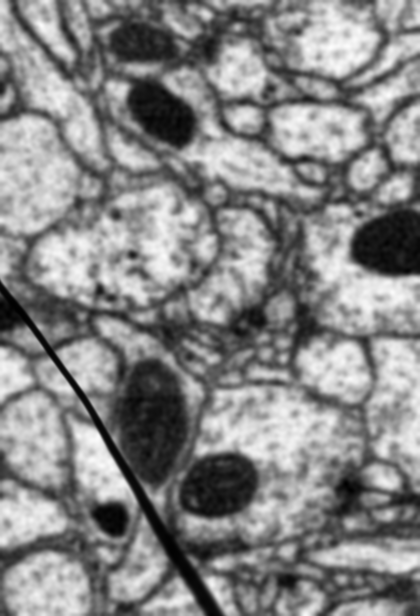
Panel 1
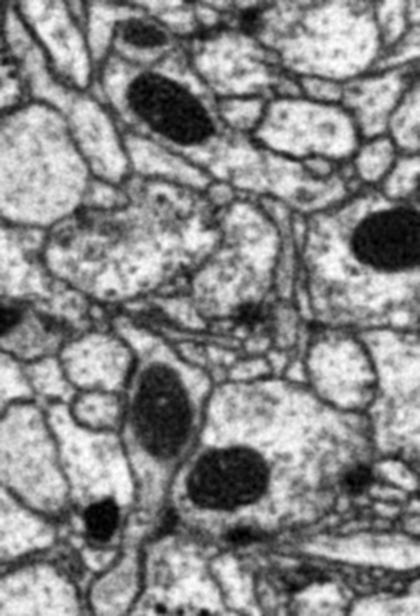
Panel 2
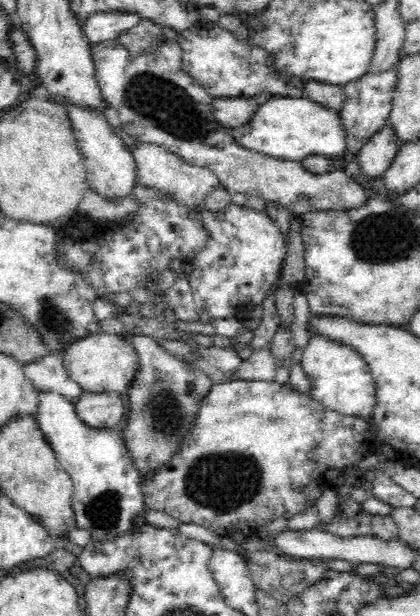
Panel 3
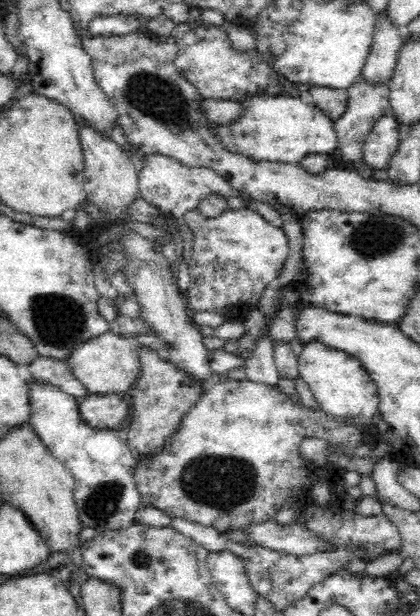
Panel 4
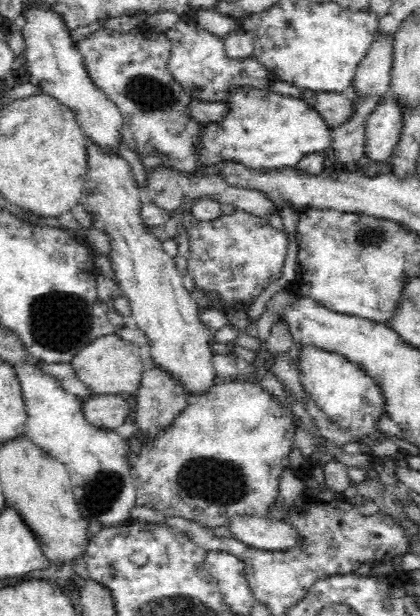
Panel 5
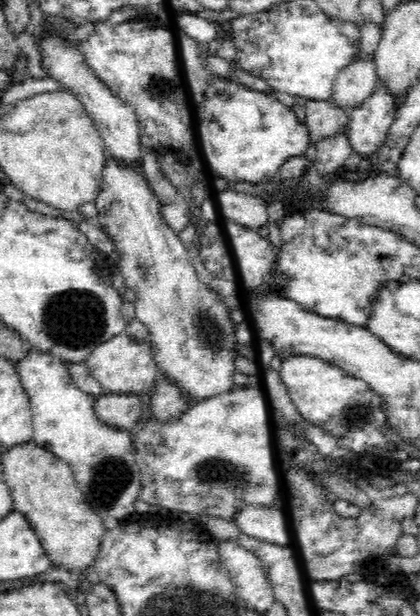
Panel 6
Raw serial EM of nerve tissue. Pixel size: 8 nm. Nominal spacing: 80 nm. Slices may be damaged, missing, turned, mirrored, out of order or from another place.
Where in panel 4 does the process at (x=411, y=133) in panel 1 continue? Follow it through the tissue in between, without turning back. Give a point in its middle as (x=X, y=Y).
(x=415, y=88)

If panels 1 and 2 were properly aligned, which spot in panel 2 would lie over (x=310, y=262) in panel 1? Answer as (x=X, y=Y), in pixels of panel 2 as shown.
(x=318, y=257)

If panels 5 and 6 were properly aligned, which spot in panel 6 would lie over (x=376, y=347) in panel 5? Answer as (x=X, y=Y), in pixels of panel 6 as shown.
(x=363, y=350)

